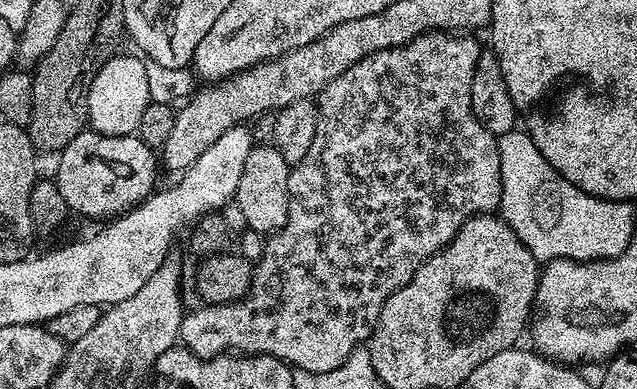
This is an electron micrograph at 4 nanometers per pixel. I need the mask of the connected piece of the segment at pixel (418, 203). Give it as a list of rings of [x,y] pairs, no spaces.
[[[432,30],[428,34],[421,34],[408,44],[381,50],[375,54],[364,56],[356,64],[352,64],[340,76],[317,95],[318,127],[316,136],[312,140],[312,148],[308,148],[308,156],[304,160],[293,163],[288,192],[288,220],[284,228],[269,235],[265,239],[262,258],[253,263],[254,275],[250,281],[248,291],[238,302],[229,302],[223,306],[199,305],[199,310],[183,313],[178,337],[181,345],[191,350],[201,358],[217,358],[227,352],[241,352],[243,355],[267,354],[273,358],[280,358],[291,367],[307,370],[308,372],[332,372],[332,368],[340,368],[344,360],[353,350],[369,343],[374,325],[380,320],[380,312],[392,296],[408,280],[412,280],[414,273],[420,269],[423,262],[427,262],[438,250],[443,250],[460,232],[460,228],[469,218],[478,214],[489,214],[500,207],[502,195],[502,181],[500,180],[500,152],[498,139],[495,134],[488,132],[480,120],[472,112],[472,76],[476,76],[478,61],[483,47],[478,46],[474,36],[463,36],[458,32]]]

